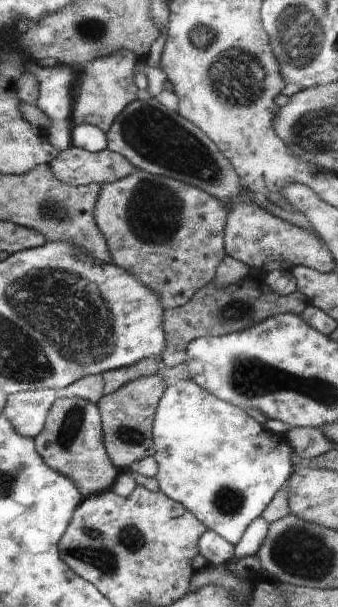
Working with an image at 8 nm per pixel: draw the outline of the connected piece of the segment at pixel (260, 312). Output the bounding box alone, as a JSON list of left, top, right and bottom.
[162,274,310,368]

